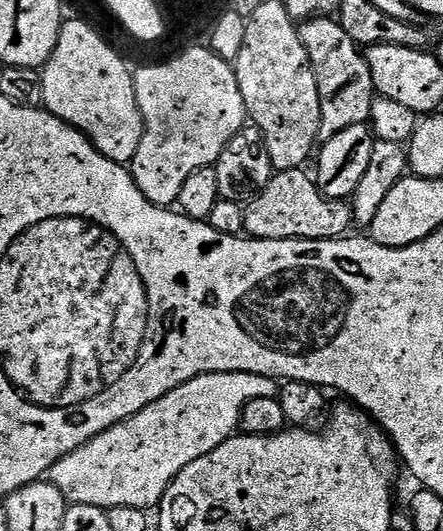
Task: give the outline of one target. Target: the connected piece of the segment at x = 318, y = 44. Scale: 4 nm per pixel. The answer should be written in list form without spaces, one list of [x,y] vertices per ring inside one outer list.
[[[331,16],[309,18],[298,23],[301,44],[309,56],[313,76],[317,80],[321,100],[319,138],[326,140],[345,132],[345,128],[364,125],[371,117],[371,109],[377,97],[373,76],[369,72],[367,55],[360,43],[349,32],[344,23]]]

